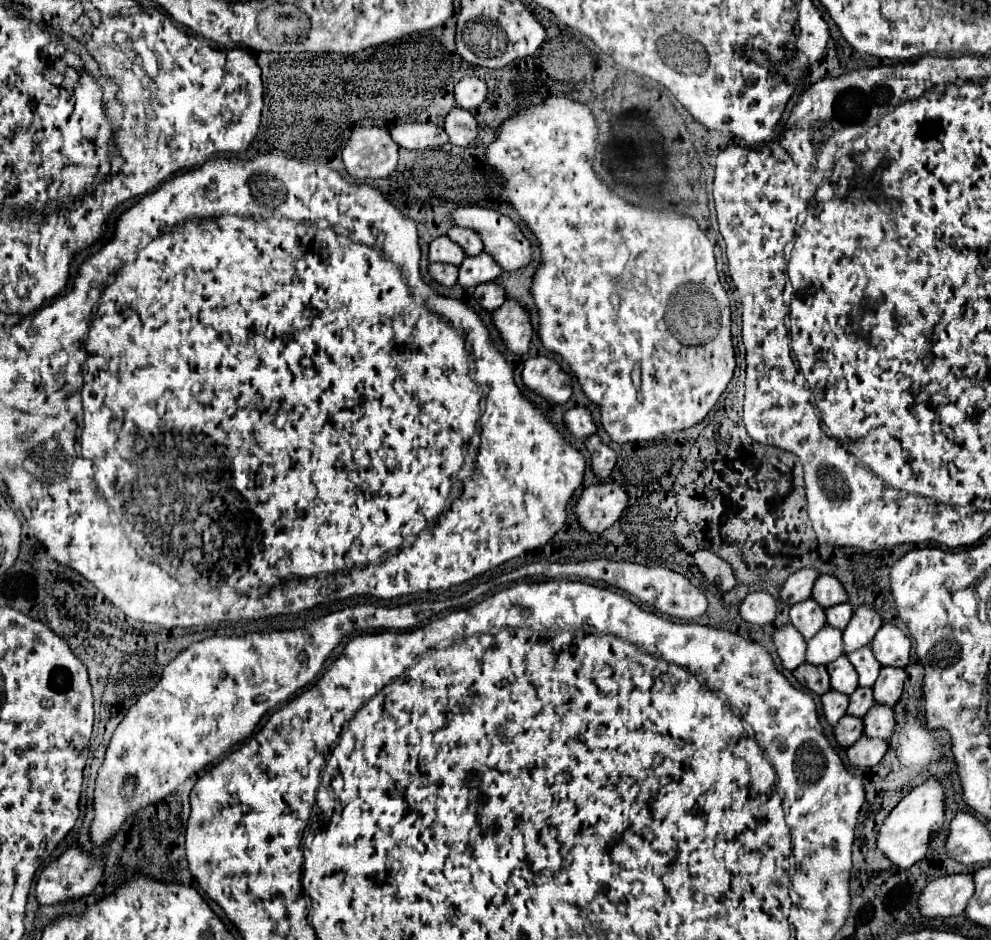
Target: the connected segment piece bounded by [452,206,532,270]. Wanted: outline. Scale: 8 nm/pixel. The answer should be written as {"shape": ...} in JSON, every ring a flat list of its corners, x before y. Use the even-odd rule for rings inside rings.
{"shape":[[466,206,466,208,456,208,452,212,454,216,454,224,456,226,464,226,464,228,472,228,476,230,482,240,484,240,484,250,488,250,492,254,492,258,504,268,504,270,520,270,524,266,530,264,532,258,532,244,530,240,522,234,522,230,518,228,518,224,504,216,498,214,494,210,486,210,486,208,478,208,478,206]]}

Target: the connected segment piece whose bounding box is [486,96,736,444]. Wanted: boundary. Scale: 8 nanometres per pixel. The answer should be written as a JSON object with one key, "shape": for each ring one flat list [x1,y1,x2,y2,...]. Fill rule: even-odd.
{"shape":[[556,96,556,98,546,98,544,104,532,106,530,110,522,110,520,114,512,116,502,124,502,130,496,138,494,144,488,146,486,150,486,160,490,166,494,166,504,178,506,178,506,188,504,188,504,198,514,206,514,210,520,214,520,218,530,226,530,230,536,234,540,240,542,248,542,264,534,274,532,282,532,296,540,312,540,340,542,344,562,356,562,360,572,368,576,374,578,382,582,384,582,390,586,396,600,406,602,412,602,424,610,438,618,444,624,442,638,442,638,440,654,440,658,434,670,434,678,432,684,428,692,428,694,424,702,422,706,414,712,410,728,382,732,380,734,368,736,368,736,358,734,358,734,346,732,346,732,336,730,336,730,304,726,290,720,284,718,270,716,270,716,260,712,252,712,242,706,238,706,234,698,228,694,220,688,216,678,216,674,212,656,212,656,210,644,210,628,204,626,200,620,200,618,196,612,196,600,180,596,180,588,160,592,160,592,148,596,146,596,120,592,112,576,104,570,98],[640,366,640,386,634,384,632,372,634,368]]}

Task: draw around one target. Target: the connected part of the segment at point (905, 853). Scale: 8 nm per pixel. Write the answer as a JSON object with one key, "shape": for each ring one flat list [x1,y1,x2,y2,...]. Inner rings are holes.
{"shape":[[926,780,916,786,886,818,884,826,878,834,878,850,882,850,894,864,908,868,926,856,930,840,940,834,940,826,944,824,946,810,946,794,944,786,938,780]]}

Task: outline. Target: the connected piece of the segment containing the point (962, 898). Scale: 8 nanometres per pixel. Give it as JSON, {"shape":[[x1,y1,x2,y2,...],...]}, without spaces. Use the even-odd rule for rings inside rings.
{"shape":[[952,874,932,880,920,894,918,908,924,916,958,916,974,894,972,874]]}

